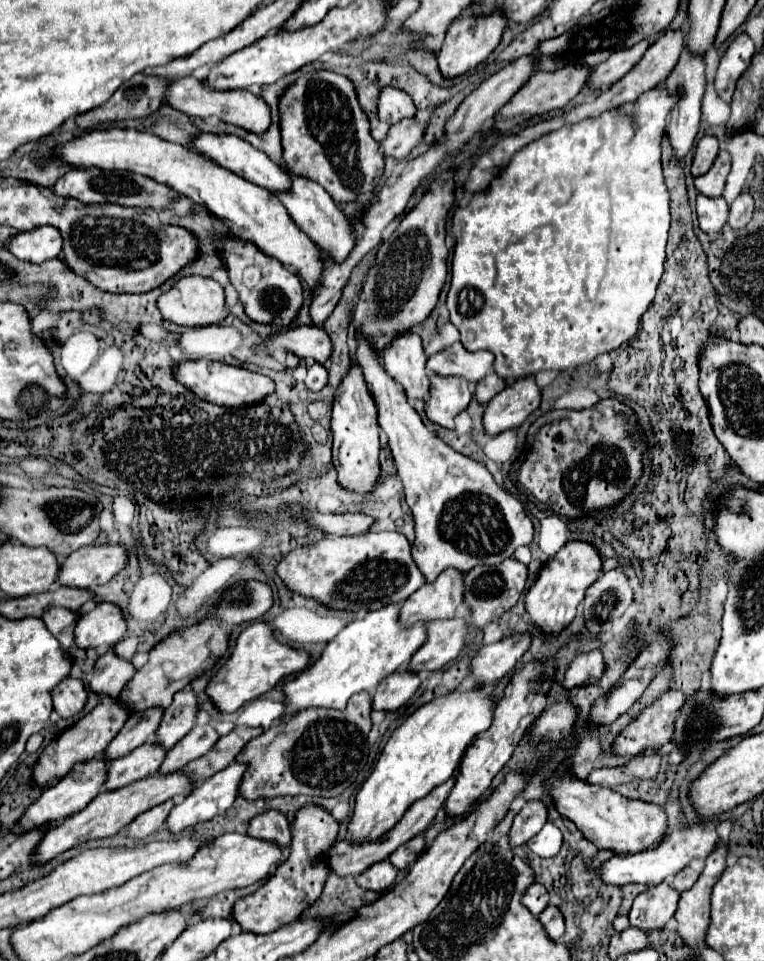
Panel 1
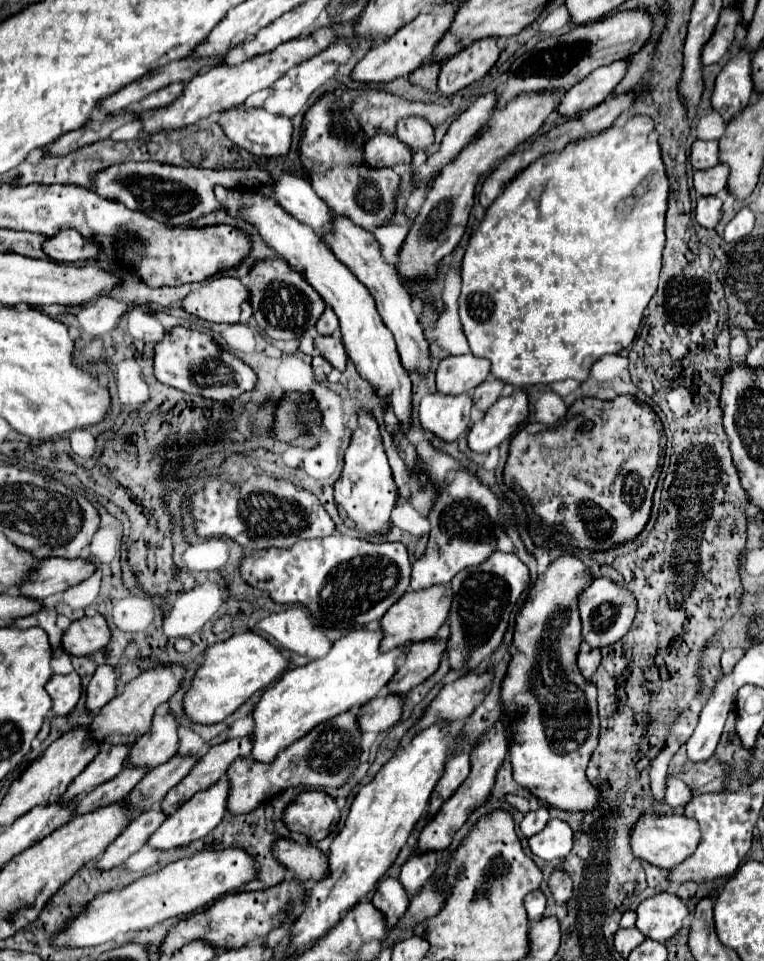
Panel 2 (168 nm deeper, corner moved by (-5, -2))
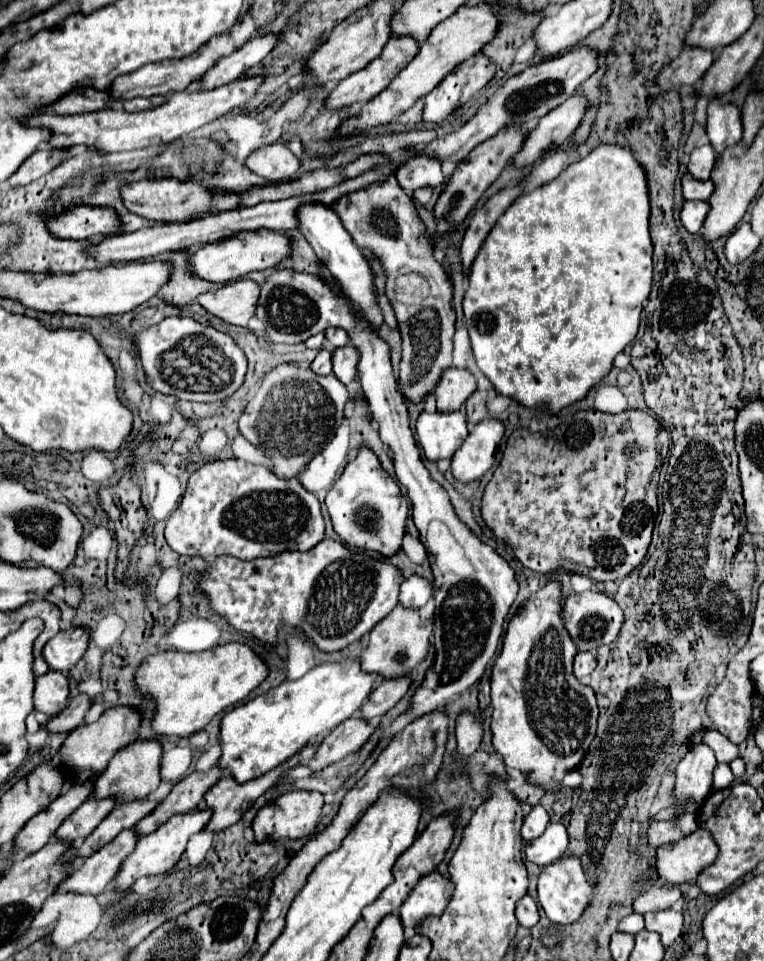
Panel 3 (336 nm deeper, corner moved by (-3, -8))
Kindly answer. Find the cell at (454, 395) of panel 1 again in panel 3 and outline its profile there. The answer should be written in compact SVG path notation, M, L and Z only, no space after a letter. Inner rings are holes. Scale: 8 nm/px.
M421 412L417 420L417 436L423 448L423 454L429 462L441 458L451 458L453 452L467 438L467 418L465 412Z

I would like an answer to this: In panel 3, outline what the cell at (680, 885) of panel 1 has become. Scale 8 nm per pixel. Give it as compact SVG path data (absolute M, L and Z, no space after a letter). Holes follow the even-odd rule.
M651 886L645 892L641 892L633 902L633 912L645 914L649 910L667 910L671 904L675 904L683 894L679 888L667 888L667 886Z

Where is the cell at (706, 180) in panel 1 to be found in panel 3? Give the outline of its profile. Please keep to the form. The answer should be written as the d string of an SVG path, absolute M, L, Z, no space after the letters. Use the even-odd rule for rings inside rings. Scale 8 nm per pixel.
M685 172L681 178L681 188L683 188L685 200L705 200L707 202L713 192L713 182L711 180L707 180L707 182L693 180L693 176L689 176L689 172Z

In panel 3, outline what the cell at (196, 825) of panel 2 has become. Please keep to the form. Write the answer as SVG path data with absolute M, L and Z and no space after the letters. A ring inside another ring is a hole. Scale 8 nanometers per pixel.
M191 810L187 814L177 814L177 816L169 818L163 826L159 826L153 834L141 836L137 840L135 850L123 860L117 876L113 878L113 888L123 894L123 892L131 890L131 886L135 884L135 880L141 878L141 876L153 876L153 874L157 876L157 874L171 872L173 866L179 862L181 854L185 852L185 846L187 846L189 836L193 836L193 834L197 834L197 832L201 832L205 828L205 824L211 818L209 814L211 814L211 810L195 810L195 812Z

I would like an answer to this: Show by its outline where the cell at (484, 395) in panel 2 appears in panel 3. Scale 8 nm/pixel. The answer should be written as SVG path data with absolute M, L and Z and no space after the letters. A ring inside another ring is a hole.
M475 390L475 392L467 398L465 408L467 408L467 422L469 422L469 424L477 424L477 422L481 422L481 420L487 416L485 402L487 402L489 396L493 396L493 392Z

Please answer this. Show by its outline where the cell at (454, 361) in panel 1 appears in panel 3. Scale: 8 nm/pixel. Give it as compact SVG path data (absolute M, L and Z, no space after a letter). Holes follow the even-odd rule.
M449 368L447 372L443 372L433 392L437 398L437 412L461 410L461 406L473 394L475 388L477 388L477 380L469 370Z

